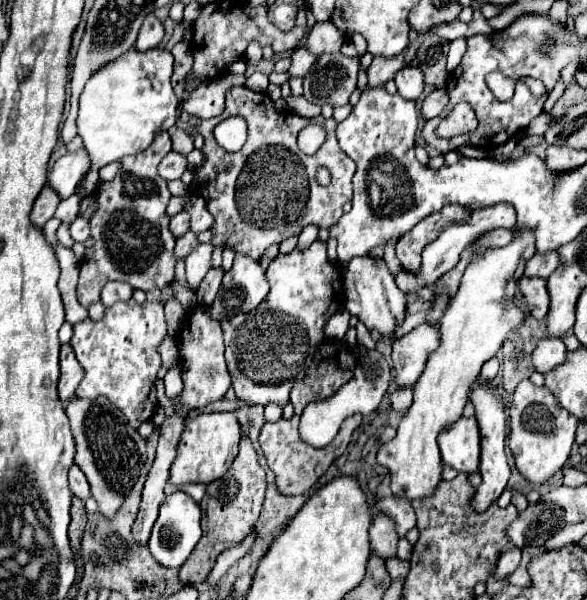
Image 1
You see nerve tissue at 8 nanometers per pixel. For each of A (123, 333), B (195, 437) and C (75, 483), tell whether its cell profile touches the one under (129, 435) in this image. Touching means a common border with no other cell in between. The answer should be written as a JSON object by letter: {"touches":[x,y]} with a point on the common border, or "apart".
{"A":{"touches":[112,404]},"B":"apart","C":{"touches":[84,476]}}

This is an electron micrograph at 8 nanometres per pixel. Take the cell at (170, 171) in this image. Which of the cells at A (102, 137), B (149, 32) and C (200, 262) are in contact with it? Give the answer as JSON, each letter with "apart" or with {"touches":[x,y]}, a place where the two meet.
{"A":"apart","B":"apart","C":"apart"}

